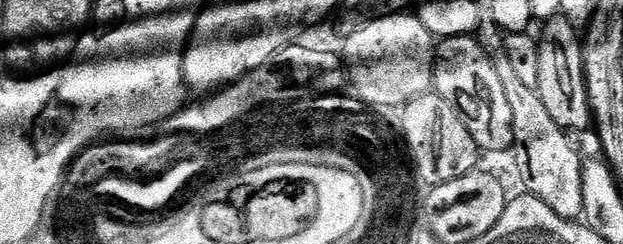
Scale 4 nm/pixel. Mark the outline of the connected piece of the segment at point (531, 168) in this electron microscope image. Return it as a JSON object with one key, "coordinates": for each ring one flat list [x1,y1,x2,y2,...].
{"coordinates":[[490,16,483,17,476,33,481,48,487,52,494,64,498,80,505,89,509,101,512,120,513,150,525,179,529,194,542,200,554,210,556,215,568,221,575,221,583,215,582,178,583,159,574,150,569,135,561,129,550,112,547,111,540,95,519,81,504,52,503,31]]}

